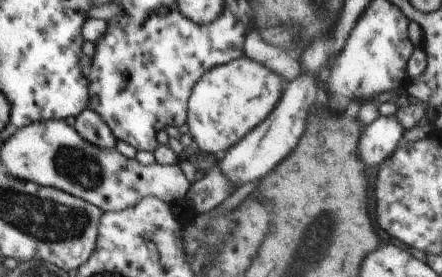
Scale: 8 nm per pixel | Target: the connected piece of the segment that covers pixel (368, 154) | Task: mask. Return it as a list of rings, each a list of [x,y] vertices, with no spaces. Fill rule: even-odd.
[[[395,115],[377,117],[361,134],[357,148],[361,162],[371,168],[385,162],[403,142],[404,132]]]

